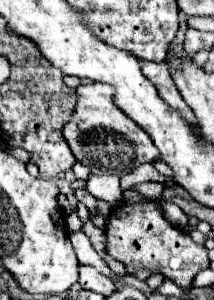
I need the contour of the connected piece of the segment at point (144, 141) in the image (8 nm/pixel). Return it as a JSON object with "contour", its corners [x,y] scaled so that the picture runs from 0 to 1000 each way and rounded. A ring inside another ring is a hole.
{"contour":[[[481,277],[369,283],[350,310],[360,310],[360,350],[332,397],[294,423],[294,457],[332,483],[350,530],[379,550],[416,557],[435,583],[575,590],[659,543],[706,543],[743,530],[743,503],[724,497],[696,450],[519,337],[519,283]],[[453,423],[547,437],[575,457],[453,457]]]}

